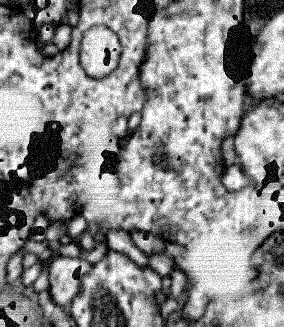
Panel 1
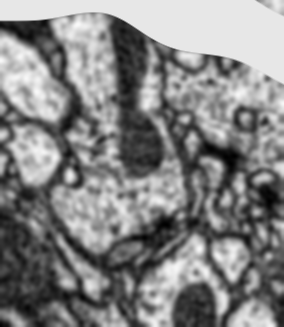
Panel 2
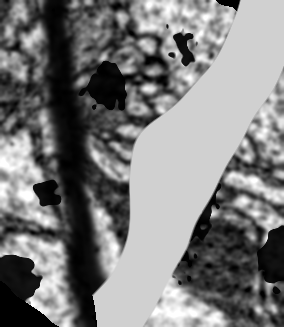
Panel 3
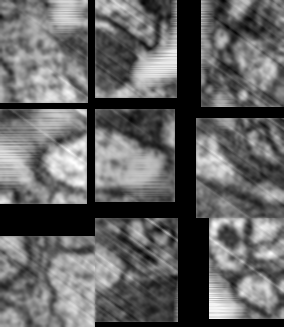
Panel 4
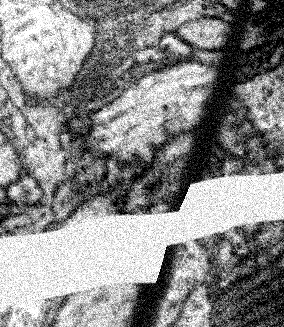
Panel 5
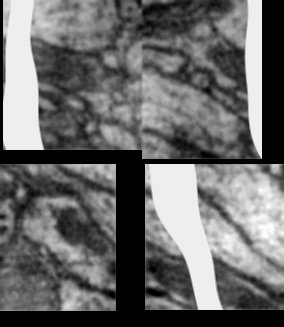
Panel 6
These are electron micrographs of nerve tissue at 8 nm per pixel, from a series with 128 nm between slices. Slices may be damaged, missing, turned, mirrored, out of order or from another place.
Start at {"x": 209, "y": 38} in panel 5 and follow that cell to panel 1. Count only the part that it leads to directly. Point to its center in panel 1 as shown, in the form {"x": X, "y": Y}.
{"x": 64, "y": 272}

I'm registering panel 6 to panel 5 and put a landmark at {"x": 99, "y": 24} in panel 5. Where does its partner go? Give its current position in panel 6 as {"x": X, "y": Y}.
{"x": 228, "y": 27}

